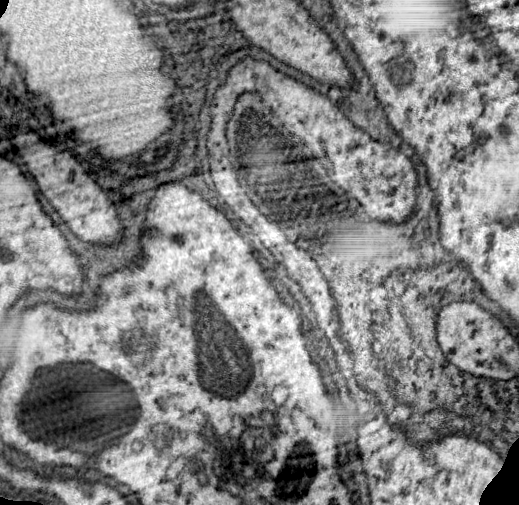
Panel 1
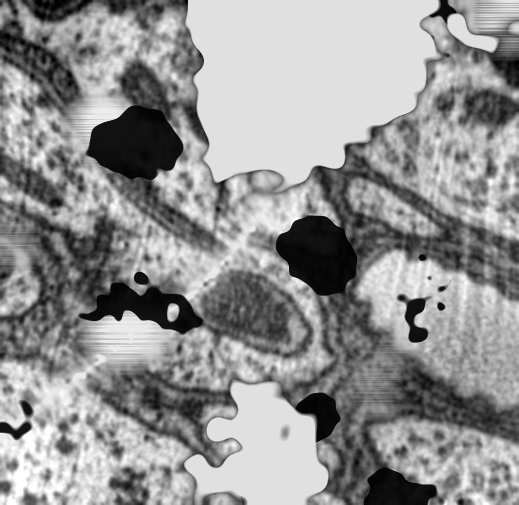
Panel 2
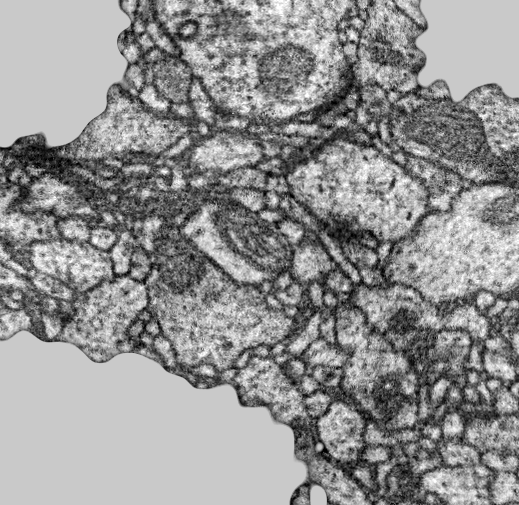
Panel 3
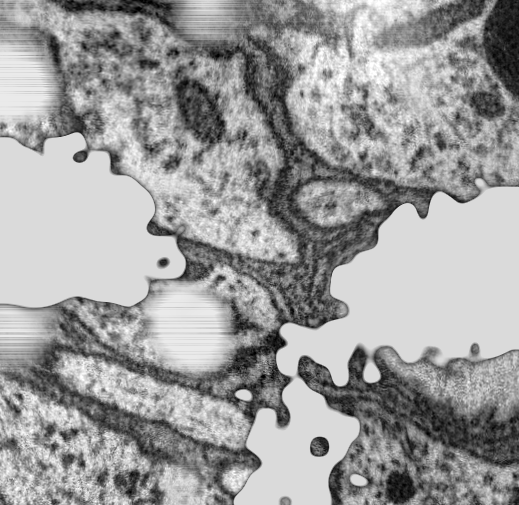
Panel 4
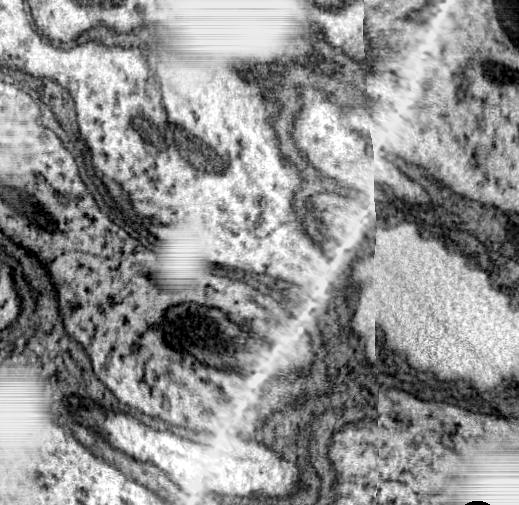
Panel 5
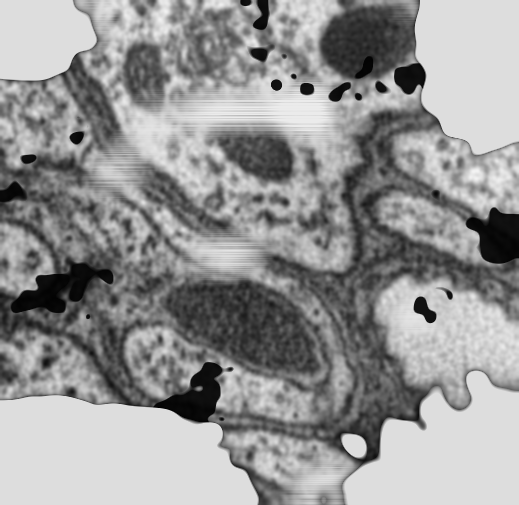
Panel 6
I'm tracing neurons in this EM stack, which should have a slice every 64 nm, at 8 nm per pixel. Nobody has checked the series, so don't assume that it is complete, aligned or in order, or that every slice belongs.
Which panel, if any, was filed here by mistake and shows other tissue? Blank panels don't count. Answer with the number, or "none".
3

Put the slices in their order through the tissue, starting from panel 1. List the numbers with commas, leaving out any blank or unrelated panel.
1, 6, 2, 5, 4

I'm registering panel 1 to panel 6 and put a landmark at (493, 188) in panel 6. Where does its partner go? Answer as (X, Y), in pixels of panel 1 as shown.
(20, 226)

